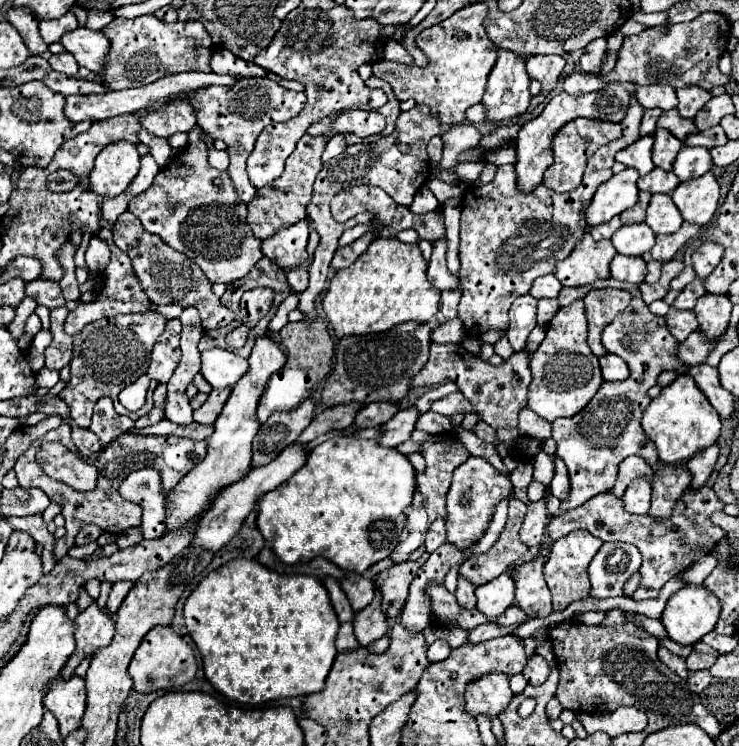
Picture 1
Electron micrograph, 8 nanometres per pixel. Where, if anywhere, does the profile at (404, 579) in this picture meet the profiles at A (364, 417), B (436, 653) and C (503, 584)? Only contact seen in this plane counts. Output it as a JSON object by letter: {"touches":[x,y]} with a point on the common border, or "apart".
{"A":"apart","B":"apart","C":"apart"}

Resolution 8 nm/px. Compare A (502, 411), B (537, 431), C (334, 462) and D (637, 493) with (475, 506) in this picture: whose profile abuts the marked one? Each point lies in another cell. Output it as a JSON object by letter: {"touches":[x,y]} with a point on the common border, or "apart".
{"A":"apart","B":"apart","C":"apart","D":"apart"}

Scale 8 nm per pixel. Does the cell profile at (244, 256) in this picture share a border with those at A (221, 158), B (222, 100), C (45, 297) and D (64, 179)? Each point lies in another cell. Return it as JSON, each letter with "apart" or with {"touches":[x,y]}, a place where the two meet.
{"A":{"touches":[212,166]},"B":{"touches":[237,192]},"C":"apart","D":"apart"}

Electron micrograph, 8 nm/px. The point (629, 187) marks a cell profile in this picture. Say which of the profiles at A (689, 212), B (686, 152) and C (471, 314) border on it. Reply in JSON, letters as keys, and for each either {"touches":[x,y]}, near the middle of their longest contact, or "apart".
{"A":"apart","B":"apart","C":{"touches":[591,200]}}

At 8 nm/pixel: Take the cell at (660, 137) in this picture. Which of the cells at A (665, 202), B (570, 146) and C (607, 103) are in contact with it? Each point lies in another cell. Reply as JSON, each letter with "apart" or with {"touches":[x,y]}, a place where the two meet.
{"A":"apart","B":"apart","C":"apart"}

